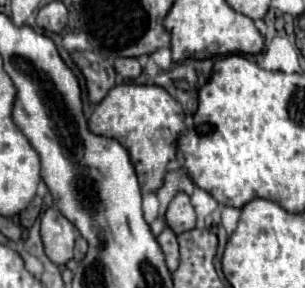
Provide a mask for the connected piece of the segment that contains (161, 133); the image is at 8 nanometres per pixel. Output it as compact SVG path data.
M118 84L100 104L96 104L88 128L94 134L118 140L128 150L142 194L150 194L164 184L166 164L176 156L176 142L184 132L184 112L160 86Z

